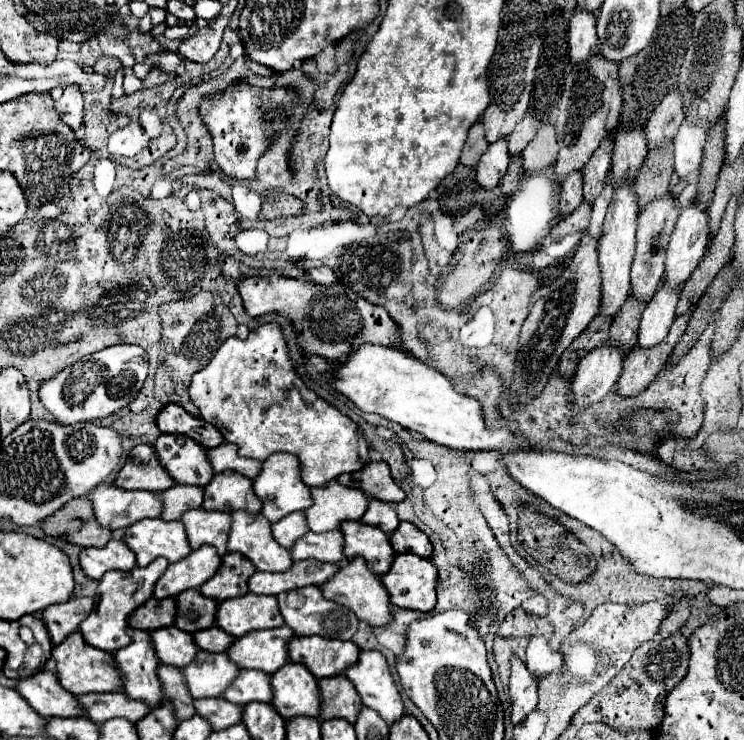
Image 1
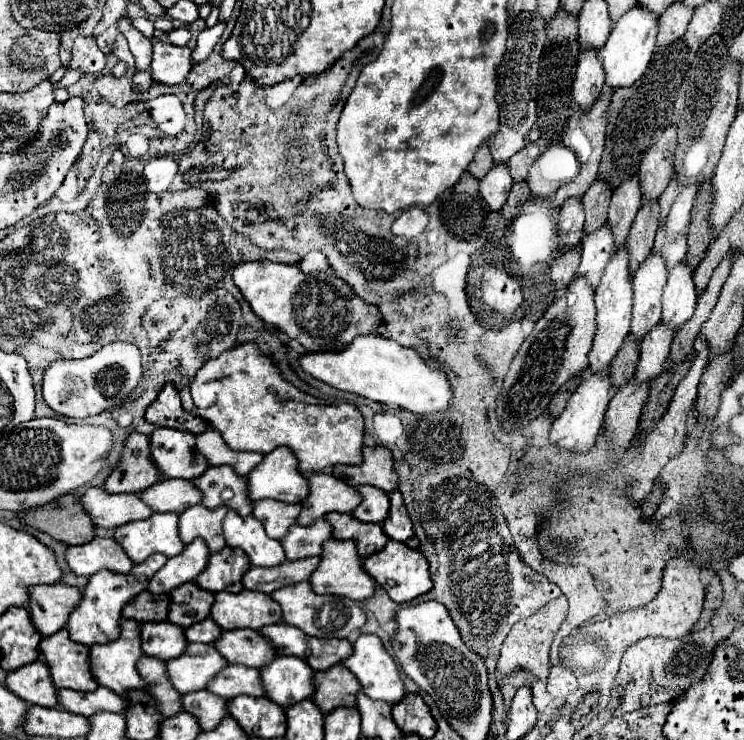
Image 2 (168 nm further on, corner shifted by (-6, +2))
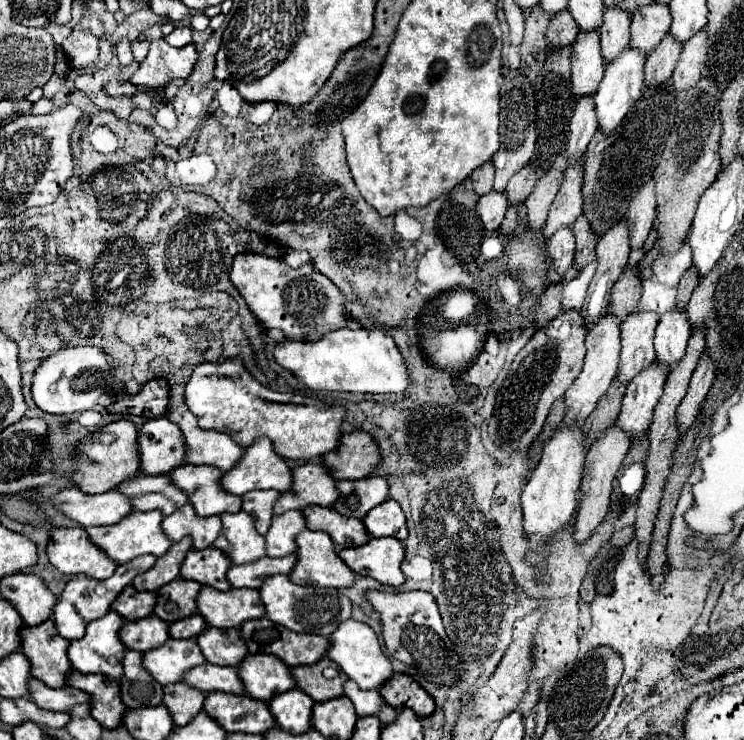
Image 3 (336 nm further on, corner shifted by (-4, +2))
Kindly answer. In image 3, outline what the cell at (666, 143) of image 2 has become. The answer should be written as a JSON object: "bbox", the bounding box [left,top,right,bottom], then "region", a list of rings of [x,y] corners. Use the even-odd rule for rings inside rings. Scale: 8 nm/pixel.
{"bbox":[628,186,656,248],"region":[[[642,186],[638,190],[638,196],[634,196],[634,200],[630,200],[630,208],[628,208],[630,246],[632,248],[644,246],[644,240],[654,224],[654,212],[656,212],[654,186]]]}

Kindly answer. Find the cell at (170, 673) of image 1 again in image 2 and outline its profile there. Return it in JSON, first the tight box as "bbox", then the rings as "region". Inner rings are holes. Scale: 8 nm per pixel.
{"bbox":[136,656,180,718],"region":[[[142,656],[136,664],[138,674],[142,680],[148,684],[148,694],[156,702],[156,710],[160,716],[168,718],[180,712],[180,694],[172,688],[168,674],[166,674],[166,664],[162,660],[156,660],[152,656]]]}

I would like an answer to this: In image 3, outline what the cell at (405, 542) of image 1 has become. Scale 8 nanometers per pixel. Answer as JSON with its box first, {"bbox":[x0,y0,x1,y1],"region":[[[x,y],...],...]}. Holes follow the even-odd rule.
{"bbox":[364,500,408,540],"region":[[[386,500],[374,510],[370,510],[364,518],[364,526],[374,538],[384,538],[384,536],[392,536],[398,540],[408,538],[406,518],[396,500]]]}

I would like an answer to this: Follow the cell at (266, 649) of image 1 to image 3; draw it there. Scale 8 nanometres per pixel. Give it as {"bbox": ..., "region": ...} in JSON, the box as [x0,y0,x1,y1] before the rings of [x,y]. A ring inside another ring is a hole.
{"bbox":[196,626,248,666],"region":[[[208,626],[196,642],[210,664],[240,666],[240,662],[248,656],[246,644],[242,644],[242,636],[238,636],[238,628],[222,630]]]}

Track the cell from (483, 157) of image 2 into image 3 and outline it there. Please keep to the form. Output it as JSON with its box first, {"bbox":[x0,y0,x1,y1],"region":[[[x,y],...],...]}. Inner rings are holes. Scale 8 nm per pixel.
{"bbox":[470,160,494,196],"region":[[[488,160],[486,164],[482,164],[482,168],[476,168],[470,178],[472,178],[472,182],[474,182],[474,190],[476,190],[478,196],[490,192],[490,190],[492,190],[492,182],[494,182],[492,162]]]}

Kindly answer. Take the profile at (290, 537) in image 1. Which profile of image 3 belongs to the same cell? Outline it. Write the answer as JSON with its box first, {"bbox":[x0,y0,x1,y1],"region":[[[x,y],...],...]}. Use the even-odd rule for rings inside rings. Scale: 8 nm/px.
{"bbox":[242,490,280,536],"region":[[[256,490],[242,496],[242,510],[254,518],[256,530],[264,536],[270,528],[270,520],[274,516],[274,504],[280,492],[276,490]]]}

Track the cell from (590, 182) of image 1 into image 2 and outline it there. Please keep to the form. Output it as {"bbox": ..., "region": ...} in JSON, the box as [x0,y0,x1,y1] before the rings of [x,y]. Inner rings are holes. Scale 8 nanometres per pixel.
{"bbox":[582,180,612,234],"region":[[[596,180],[592,188],[588,188],[588,192],[584,194],[582,206],[586,212],[586,222],[584,222],[586,234],[592,234],[606,224],[606,210],[608,210],[610,194],[612,194],[610,188],[606,184],[600,184],[600,180]]]}

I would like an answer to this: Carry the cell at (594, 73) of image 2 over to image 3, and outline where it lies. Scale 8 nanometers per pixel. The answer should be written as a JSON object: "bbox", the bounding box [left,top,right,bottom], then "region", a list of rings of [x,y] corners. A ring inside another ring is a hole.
{"bbox":[568,96,598,158],"region":[[[584,96],[576,100],[576,108],[570,120],[568,134],[568,158],[584,158],[586,146],[592,140],[598,128],[598,120],[594,116],[594,96]]]}

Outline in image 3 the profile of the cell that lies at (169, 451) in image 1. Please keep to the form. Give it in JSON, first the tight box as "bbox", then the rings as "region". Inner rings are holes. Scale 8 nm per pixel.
{"bbox":[138,418,186,476],"region":[[[168,418],[148,420],[138,432],[138,452],[140,452],[140,468],[144,474],[160,476],[170,474],[174,468],[186,464],[186,440],[182,440],[182,432]]]}

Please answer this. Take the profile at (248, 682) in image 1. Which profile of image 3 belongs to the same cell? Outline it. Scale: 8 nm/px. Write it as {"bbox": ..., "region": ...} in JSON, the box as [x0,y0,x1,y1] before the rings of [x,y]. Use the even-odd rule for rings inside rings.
{"bbox":[184,664,244,694],"region":[[[202,664],[186,672],[184,682],[192,688],[202,692],[230,692],[230,694],[244,694],[244,684],[238,676],[234,666],[216,666],[216,664]]]}

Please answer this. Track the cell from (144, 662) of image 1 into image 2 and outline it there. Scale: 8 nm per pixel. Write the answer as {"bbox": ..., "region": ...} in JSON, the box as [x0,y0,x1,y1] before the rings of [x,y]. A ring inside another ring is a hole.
{"bbox":[90,618,144,694],"region":[[[120,618],[120,638],[108,644],[90,646],[90,672],[100,686],[110,688],[116,694],[124,694],[126,690],[144,688],[144,680],[136,672],[136,660],[142,656],[140,652],[140,624],[136,620]]]}

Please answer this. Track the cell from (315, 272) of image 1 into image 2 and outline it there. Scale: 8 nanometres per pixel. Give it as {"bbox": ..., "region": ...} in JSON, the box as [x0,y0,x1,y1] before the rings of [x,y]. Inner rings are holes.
{"bbox":[298,250,330,274],"region":[[[312,250],[312,252],[308,252],[306,256],[300,258],[298,268],[304,270],[306,274],[308,274],[308,272],[326,272],[326,270],[330,268],[330,264],[328,264],[328,260],[326,260],[326,256],[324,256],[322,252]]]}

